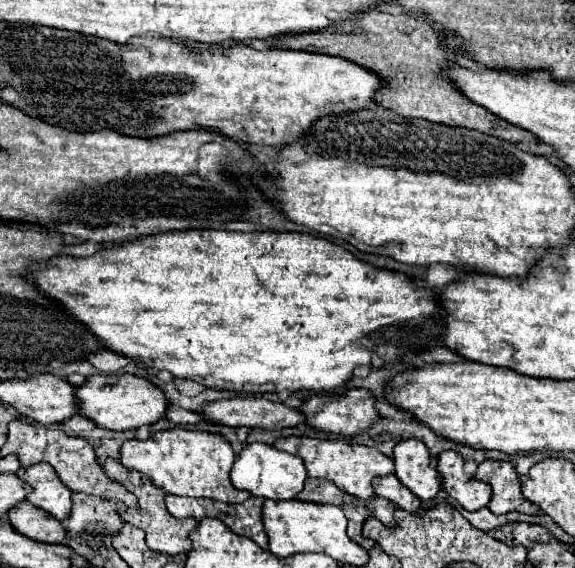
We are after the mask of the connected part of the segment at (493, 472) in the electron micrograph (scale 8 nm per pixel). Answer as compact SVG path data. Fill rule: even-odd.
M482 461L474 477L492 487L492 499L488 503L488 509L494 515L506 515L510 511L520 511L526 515L540 513L534 503L524 499L518 473L510 461Z

